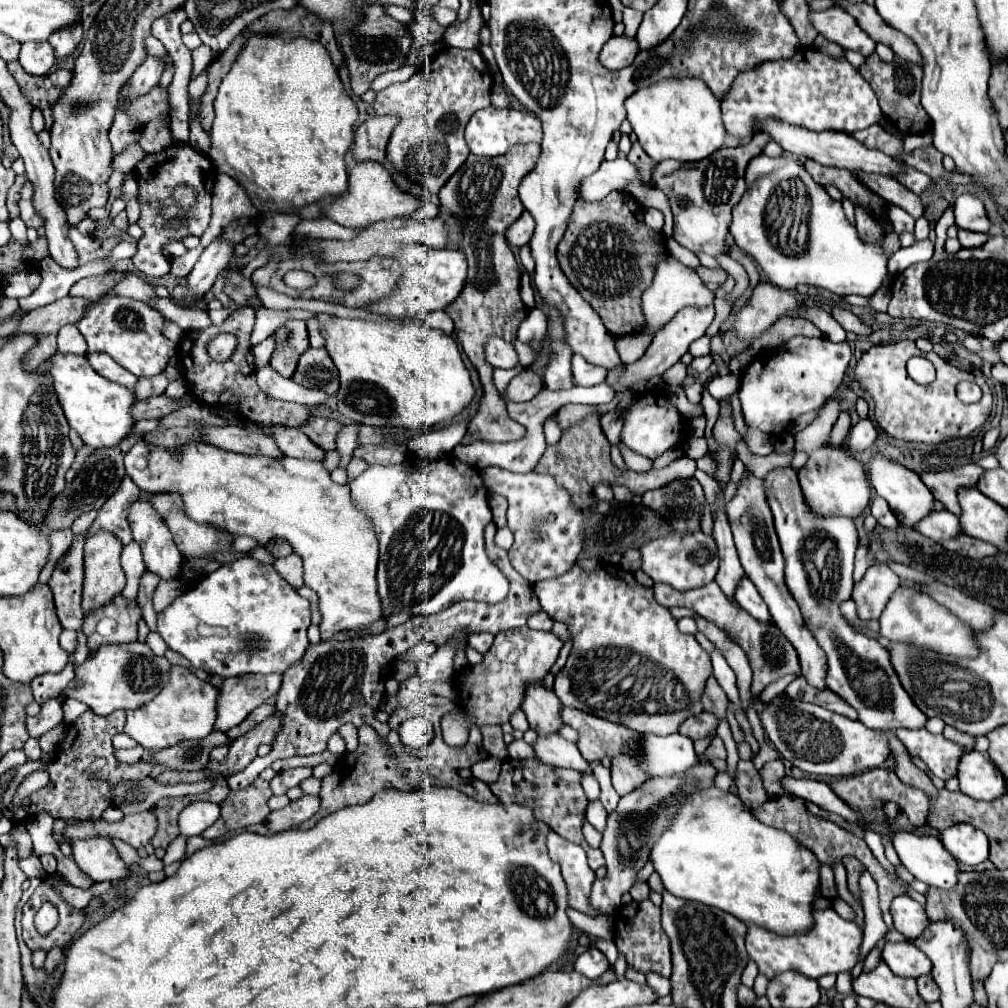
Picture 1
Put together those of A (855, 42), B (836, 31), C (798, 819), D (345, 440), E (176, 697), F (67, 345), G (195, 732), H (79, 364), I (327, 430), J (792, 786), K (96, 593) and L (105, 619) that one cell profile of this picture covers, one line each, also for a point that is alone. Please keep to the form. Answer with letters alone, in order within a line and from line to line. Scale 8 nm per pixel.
A B
C
D
E G
F
H
I
J
K
L

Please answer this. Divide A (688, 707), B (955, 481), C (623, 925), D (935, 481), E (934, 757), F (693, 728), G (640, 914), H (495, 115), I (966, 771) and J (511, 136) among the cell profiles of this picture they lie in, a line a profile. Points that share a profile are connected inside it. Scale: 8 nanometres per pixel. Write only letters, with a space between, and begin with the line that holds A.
A
B D
C G
E
F
H J
I

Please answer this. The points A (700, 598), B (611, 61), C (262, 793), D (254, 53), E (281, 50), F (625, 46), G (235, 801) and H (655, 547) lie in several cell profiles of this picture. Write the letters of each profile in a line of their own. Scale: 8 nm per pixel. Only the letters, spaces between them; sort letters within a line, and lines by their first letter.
A
B F
C G
D E
H

